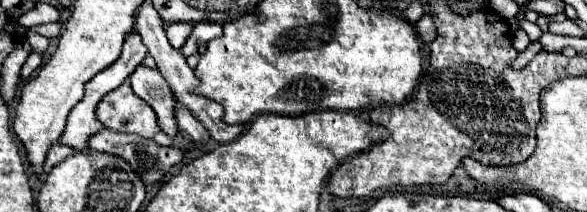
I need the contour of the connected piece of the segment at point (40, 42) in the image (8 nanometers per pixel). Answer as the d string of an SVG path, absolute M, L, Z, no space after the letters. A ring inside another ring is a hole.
M28 30L28 32L26 32L26 40L30 42L30 46L32 46L34 50L40 50L40 52L46 52L46 48L48 48L48 44L50 44L50 42L46 42L46 38L44 38L42 34L38 34L38 32L34 32L34 30Z

